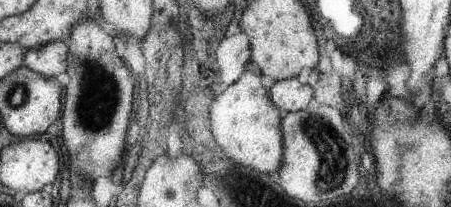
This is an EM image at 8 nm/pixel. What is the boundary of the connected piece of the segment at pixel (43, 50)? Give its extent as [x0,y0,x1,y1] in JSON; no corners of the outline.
[25,41,67,77]

